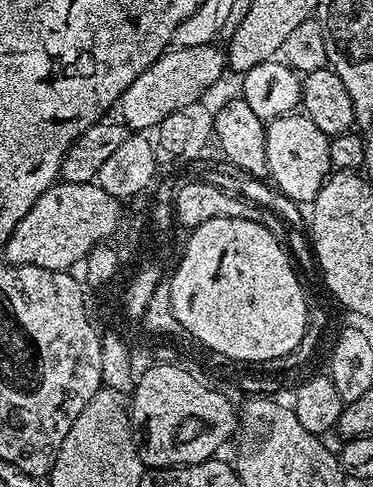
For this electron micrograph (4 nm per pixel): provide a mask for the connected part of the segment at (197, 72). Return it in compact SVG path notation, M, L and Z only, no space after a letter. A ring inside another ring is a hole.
M207 43L198 47L174 46L156 59L151 66L122 93L119 100L120 122L133 133L149 133L158 128L165 117L175 113L185 105L202 98L204 91L209 91L227 71L227 55L217 45Z

